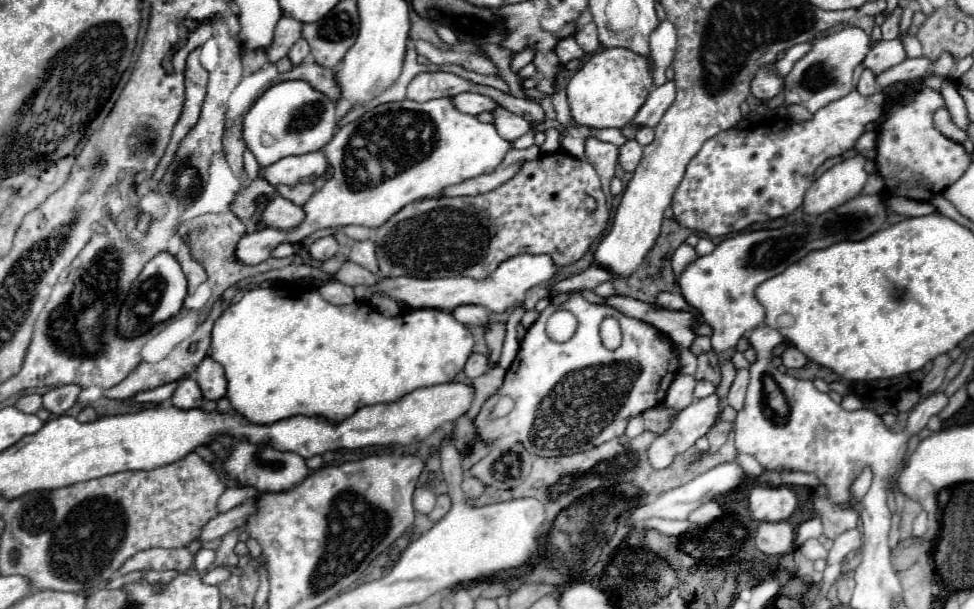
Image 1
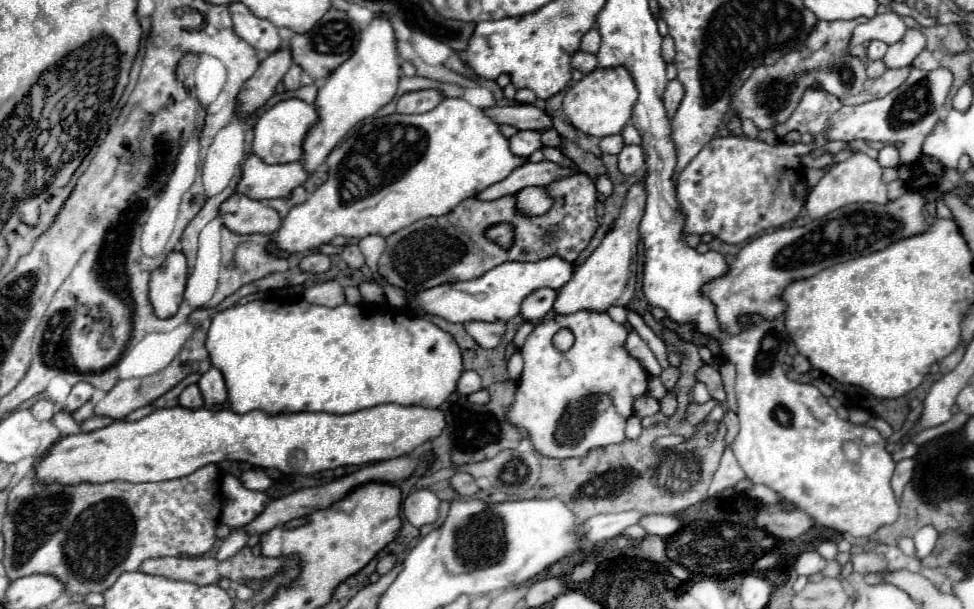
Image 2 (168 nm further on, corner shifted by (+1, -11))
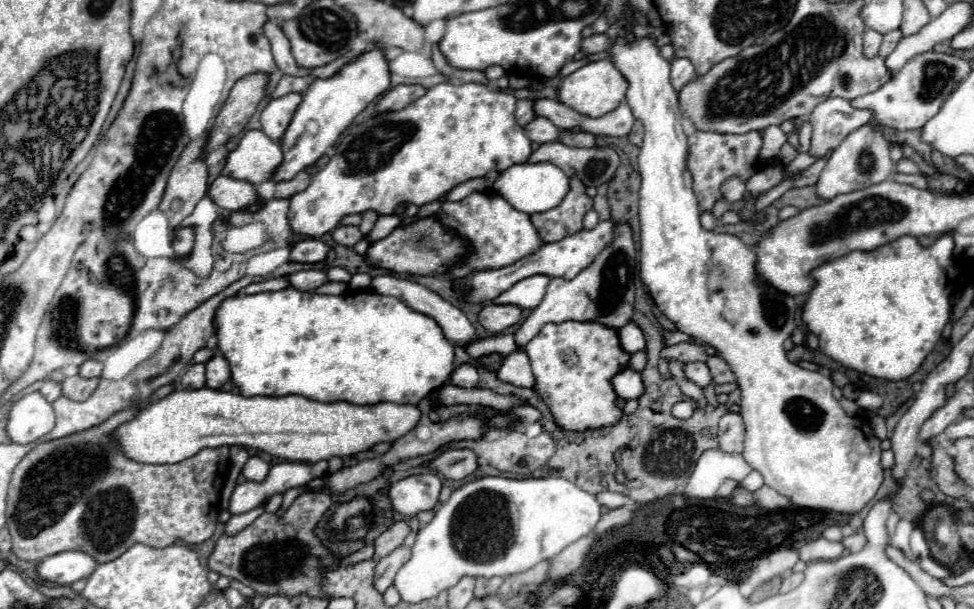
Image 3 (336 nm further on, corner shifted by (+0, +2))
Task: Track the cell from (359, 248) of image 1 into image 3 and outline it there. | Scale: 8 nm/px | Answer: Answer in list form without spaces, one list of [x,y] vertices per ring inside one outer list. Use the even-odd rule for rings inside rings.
[[[339,225],[333,229],[331,235],[339,245],[345,245],[345,247],[353,247],[363,237],[359,227],[353,227],[353,225]]]

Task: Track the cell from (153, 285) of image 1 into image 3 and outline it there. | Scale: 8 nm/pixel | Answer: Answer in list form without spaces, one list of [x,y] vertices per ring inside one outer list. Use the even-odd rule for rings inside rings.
[[[193,227],[177,229],[175,231],[175,241],[173,241],[173,249],[175,249],[177,257],[187,257],[193,251],[193,241],[195,241]]]

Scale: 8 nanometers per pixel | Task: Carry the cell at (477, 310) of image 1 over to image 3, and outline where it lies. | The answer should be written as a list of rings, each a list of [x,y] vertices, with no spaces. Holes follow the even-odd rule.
[[[489,303],[487,307],[481,309],[479,323],[491,333],[503,333],[505,329],[517,325],[521,321],[521,315],[523,315],[523,309],[517,305],[493,305],[493,303]]]

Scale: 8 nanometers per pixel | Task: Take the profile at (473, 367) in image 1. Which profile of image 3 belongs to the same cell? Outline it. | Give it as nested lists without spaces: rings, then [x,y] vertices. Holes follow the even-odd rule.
[[[461,365],[457,367],[453,373],[451,373],[451,385],[457,385],[457,387],[475,387],[477,385],[477,369],[473,365]]]

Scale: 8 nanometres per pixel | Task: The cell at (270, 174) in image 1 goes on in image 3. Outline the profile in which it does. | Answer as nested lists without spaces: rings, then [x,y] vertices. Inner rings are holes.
[[[247,131],[243,135],[243,139],[237,143],[237,147],[229,151],[221,173],[257,185],[257,183],[269,181],[271,175],[273,175],[273,171],[281,165],[281,161],[283,161],[283,153],[281,153],[281,147],[279,147],[277,141],[269,139],[263,131]]]

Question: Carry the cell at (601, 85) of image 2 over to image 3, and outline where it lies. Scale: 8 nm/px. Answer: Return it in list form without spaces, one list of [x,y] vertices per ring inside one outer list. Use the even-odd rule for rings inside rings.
[[[601,59],[601,61],[591,61],[581,69],[577,69],[575,73],[567,75],[559,87],[559,101],[587,117],[601,117],[613,111],[625,99],[625,91],[627,91],[625,77],[617,71],[611,59]]]

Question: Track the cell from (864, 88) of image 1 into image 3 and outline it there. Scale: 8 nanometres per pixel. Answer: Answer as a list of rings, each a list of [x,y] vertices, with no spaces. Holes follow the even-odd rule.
[[[893,29],[893,31],[885,33],[885,37],[883,37],[883,45],[881,45],[879,55],[881,55],[881,57],[887,57],[887,55],[895,49],[895,45],[899,43],[899,39],[901,39],[901,37],[903,37],[901,29]]]

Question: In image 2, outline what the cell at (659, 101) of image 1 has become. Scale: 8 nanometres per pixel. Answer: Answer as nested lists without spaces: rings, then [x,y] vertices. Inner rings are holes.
[[[678,80],[668,82],[668,86],[666,86],[666,90],[664,90],[664,98],[662,98],[662,100],[664,100],[664,108],[666,108],[668,118],[674,116],[678,104],[680,104],[680,100],[682,100],[682,96],[684,96],[684,88],[682,88],[682,84],[680,84]]]

